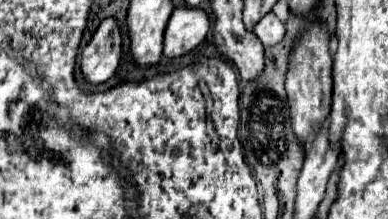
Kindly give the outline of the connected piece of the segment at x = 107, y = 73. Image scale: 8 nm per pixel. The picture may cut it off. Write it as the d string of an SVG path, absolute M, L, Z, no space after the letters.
M116 19L102 21L102 25L96 29L94 37L84 47L80 57L80 71L86 83L102 85L114 75L122 55L120 45L122 35Z

